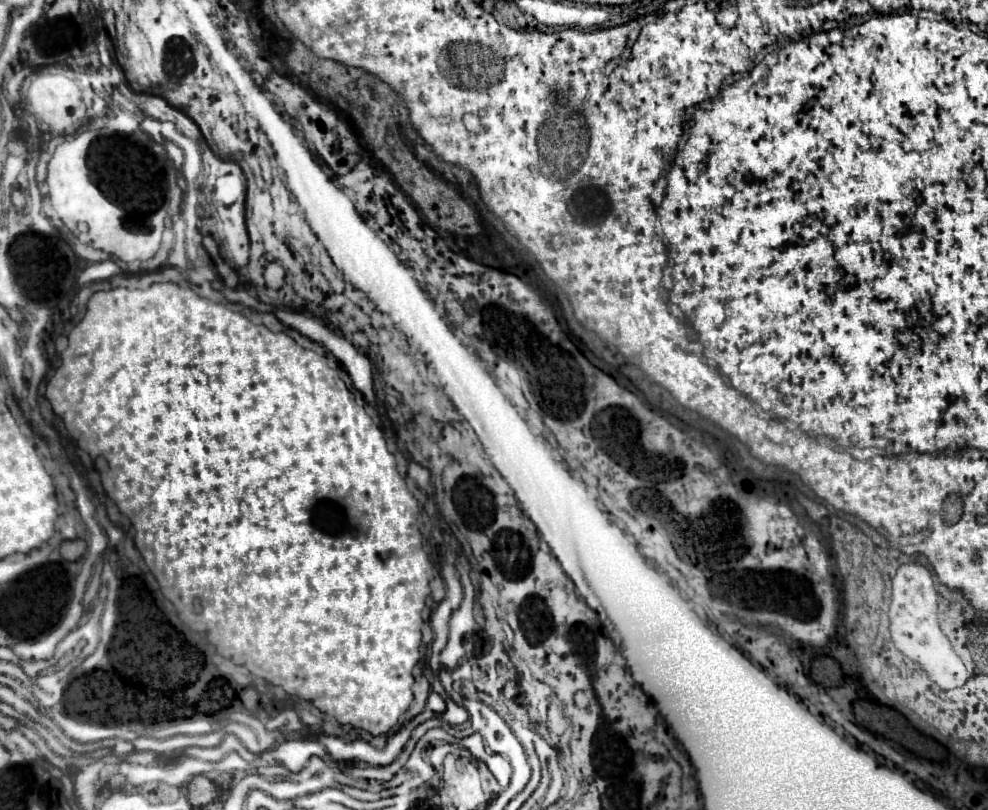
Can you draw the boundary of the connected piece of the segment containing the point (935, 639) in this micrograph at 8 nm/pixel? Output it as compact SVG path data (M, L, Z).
M920 563L900 565L896 575L892 577L892 603L888 611L892 641L906 657L920 663L934 683L938 683L942 689L954 689L966 683L968 673L960 657L952 651L950 641L940 631L936 621L936 609L938 595L928 567Z

